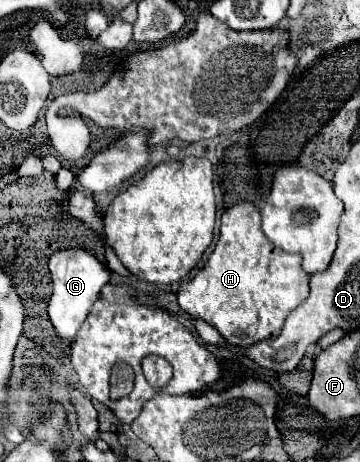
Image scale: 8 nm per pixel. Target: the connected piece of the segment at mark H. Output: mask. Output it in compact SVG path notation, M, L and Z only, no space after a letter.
M238 203L222 215L220 239L212 255L190 281L180 285L176 301L180 309L186 311L190 317L196 317L196 319L200 317L208 325L216 327L222 333L222 337L228 339L232 345L244 347L264 339L276 339L280 335L288 313L308 297L310 293L308 279L310 279L308 273L304 273L300 265L300 255L284 253L282 249L276 249L268 241L268 237L264 237L260 229L260 211L252 203Z

